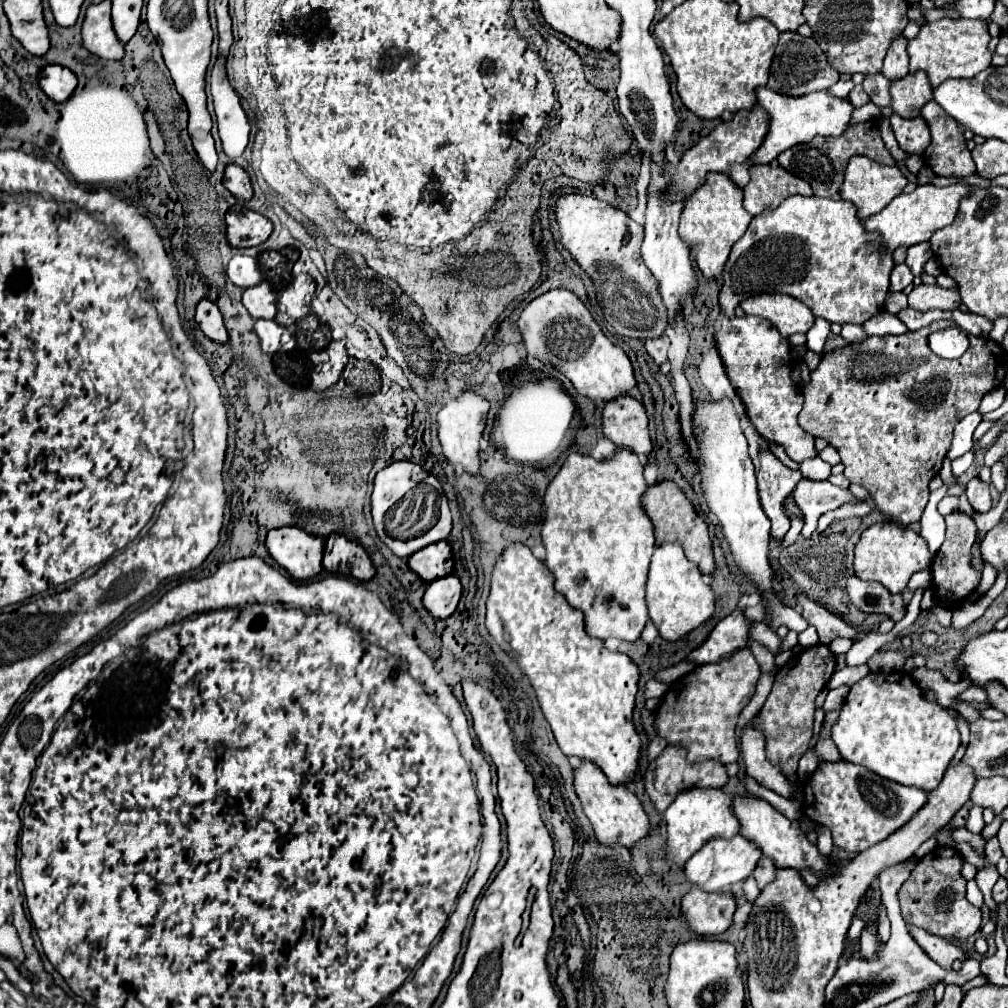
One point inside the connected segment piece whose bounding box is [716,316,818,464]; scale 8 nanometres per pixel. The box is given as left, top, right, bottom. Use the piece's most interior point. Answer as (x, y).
(758, 360)

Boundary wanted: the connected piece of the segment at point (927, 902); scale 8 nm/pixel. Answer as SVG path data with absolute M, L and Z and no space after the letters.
M940 846L922 860L918 860L914 872L900 888L900 906L902 916L908 924L924 928L934 936L948 940L964 940L980 930L982 914L980 908L972 906L966 900L966 880L960 876L962 858L954 848Z

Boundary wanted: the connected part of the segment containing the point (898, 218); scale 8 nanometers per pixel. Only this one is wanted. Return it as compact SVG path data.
M934 184L918 186L912 194L896 196L878 214L866 218L864 226L866 226L866 230L878 230L884 240L884 246L890 252L894 252L898 246L908 248L908 246L920 244L920 242L928 242L936 230L954 222L956 212L958 212L958 204L968 194L970 194L968 184L952 184L952 186L944 186L944 188L938 188Z

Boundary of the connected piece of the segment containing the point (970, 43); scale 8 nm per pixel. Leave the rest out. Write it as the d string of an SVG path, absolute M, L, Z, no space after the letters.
M942 18L936 22L928 22L920 28L920 34L908 42L906 52L910 56L910 72L914 74L918 70L924 70L934 88L948 78L974 78L992 62L988 42L990 34L984 20Z

